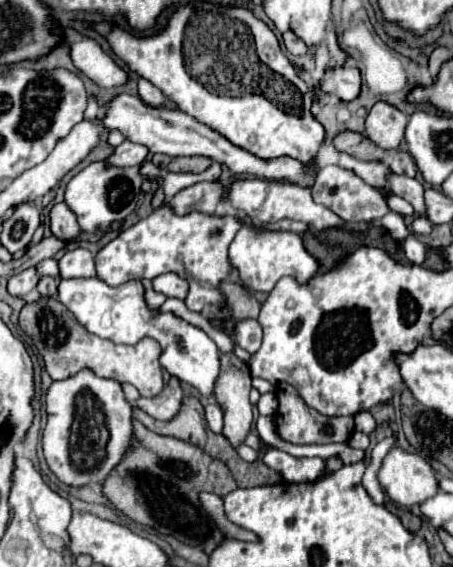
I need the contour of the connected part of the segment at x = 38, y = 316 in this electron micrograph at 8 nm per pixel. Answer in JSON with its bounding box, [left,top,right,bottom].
[18,298,162,396]

